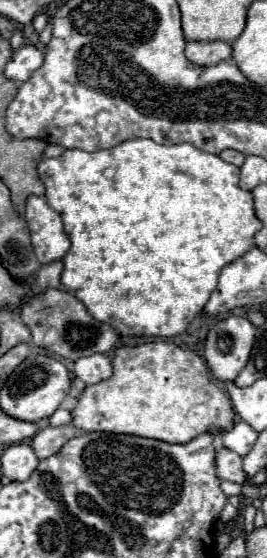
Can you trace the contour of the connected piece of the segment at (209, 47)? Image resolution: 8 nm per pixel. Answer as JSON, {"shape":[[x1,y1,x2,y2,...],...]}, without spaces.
{"shape":[[188,42,184,54,192,64,216,66,232,56,232,46,228,42]]}

